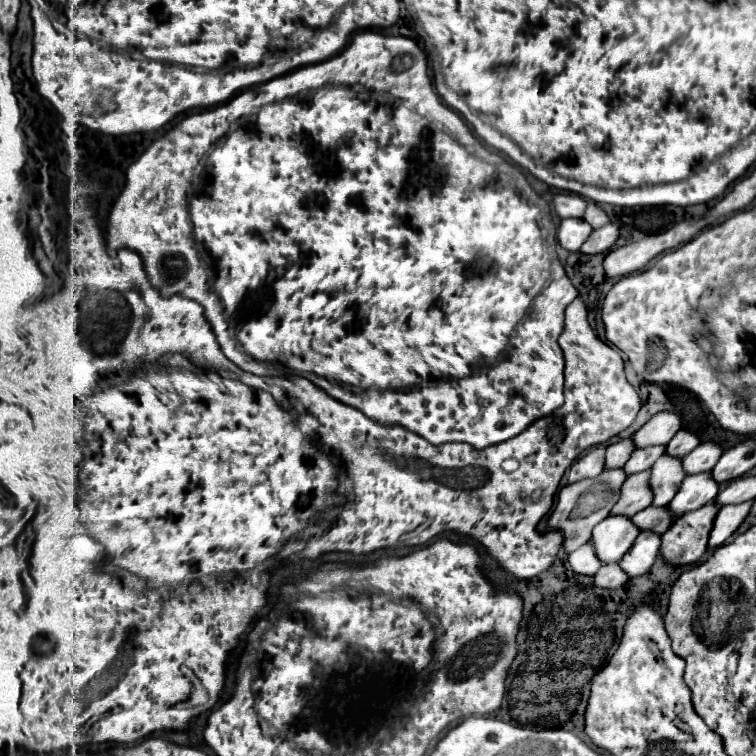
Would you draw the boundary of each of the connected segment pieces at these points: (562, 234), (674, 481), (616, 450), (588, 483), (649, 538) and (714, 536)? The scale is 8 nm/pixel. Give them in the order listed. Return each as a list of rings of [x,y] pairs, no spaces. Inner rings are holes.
[[[566,218],[558,226],[558,242],[566,250],[580,250],[584,240],[590,236],[592,226],[582,218]]]
[[[668,454],[660,456],[650,468],[650,488],[654,492],[652,506],[666,506],[672,500],[672,496],[678,492],[684,478],[686,472],[680,460]]]
[[[630,438],[620,440],[620,442],[612,444],[612,446],[608,446],[606,448],[606,464],[604,464],[604,468],[606,470],[624,468],[624,464],[628,462],[632,452],[634,452],[634,448],[632,448],[632,440]]]
[[[614,470],[614,472],[602,472],[596,476],[596,480],[582,480],[580,484],[570,484],[564,486],[558,494],[558,504],[554,512],[548,518],[548,528],[558,530],[564,536],[562,550],[564,552],[574,552],[582,544],[588,542],[588,536],[592,534],[592,528],[608,516],[608,508],[616,504],[616,496],[620,496],[620,488],[626,480],[624,470]]]
[[[640,532],[632,548],[618,562],[624,574],[628,578],[638,578],[646,574],[658,556],[658,546],[660,546],[660,536],[652,532]]]
[[[752,502],[748,504],[738,504],[738,506],[728,506],[728,508],[720,508],[720,512],[714,518],[714,526],[710,530],[710,538],[708,538],[708,550],[714,550],[718,546],[722,546],[732,532],[742,524],[742,520],[748,516]]]

